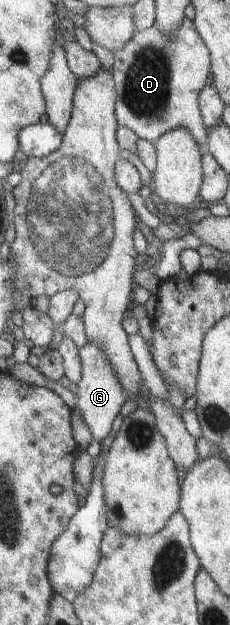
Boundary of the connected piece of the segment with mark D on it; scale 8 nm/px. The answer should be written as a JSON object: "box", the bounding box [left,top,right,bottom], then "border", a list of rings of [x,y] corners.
{"box":[111,18,211,150],"border":[[[185,18],[175,34],[163,34],[163,30],[153,24],[136,32],[123,48],[113,54],[115,62],[111,76],[116,94],[114,115],[117,126],[127,127],[139,139],[152,143],[169,130],[181,126],[187,128],[197,146],[205,150],[208,134],[198,98],[207,84],[211,57],[193,21]]]}

